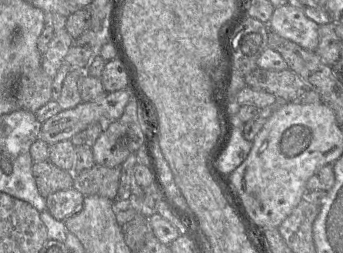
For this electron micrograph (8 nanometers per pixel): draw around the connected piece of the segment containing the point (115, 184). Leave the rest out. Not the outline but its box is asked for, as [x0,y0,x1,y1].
[73,164,120,199]

